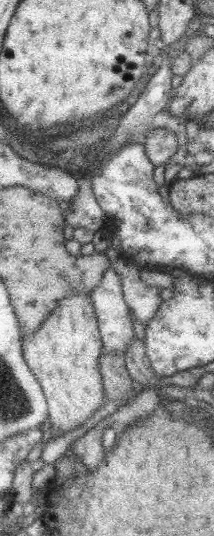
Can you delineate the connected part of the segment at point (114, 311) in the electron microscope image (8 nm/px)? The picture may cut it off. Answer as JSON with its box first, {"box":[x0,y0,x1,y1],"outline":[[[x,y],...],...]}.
{"box":[91,268,135,353],"outline":[[[109,268],[101,283],[91,291],[103,353],[120,353],[135,339],[129,306],[123,297],[122,279]]]}

